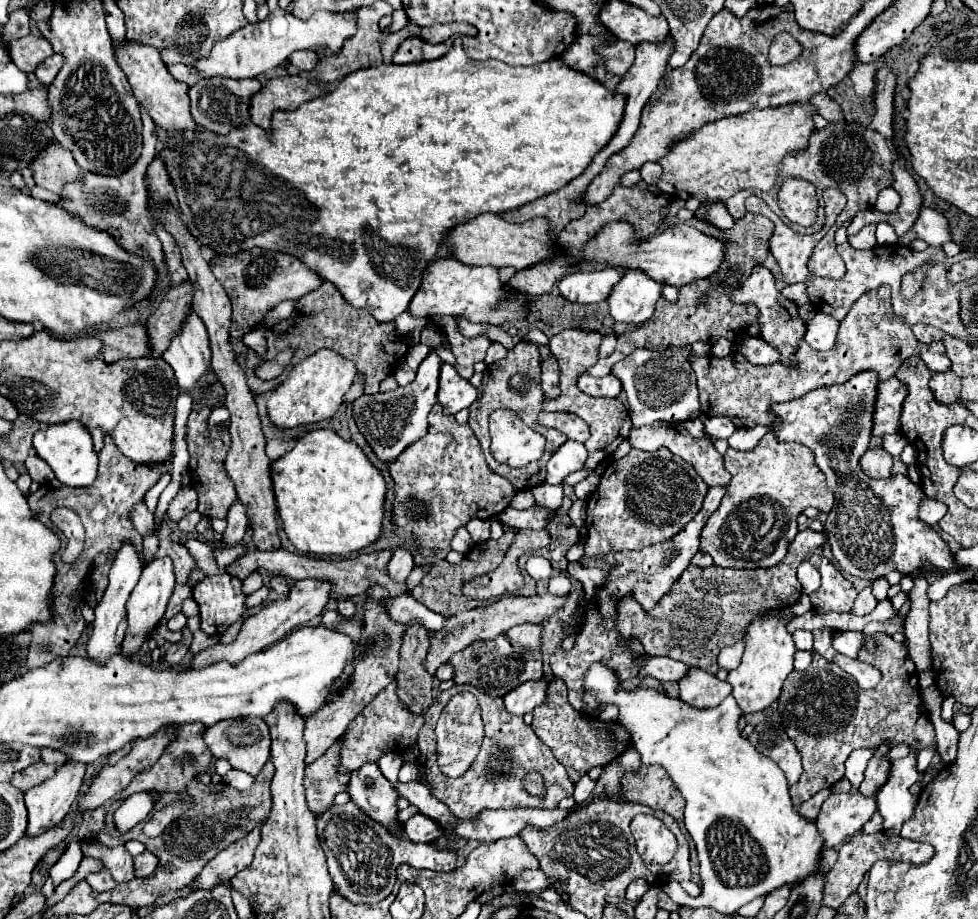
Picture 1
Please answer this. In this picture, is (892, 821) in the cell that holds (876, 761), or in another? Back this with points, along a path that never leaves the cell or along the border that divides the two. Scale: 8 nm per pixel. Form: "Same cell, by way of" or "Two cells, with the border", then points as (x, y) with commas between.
Two cells, with the border (875, 797), (875, 794), (878, 794), (879, 788), (882, 788), (883, 784), (887, 782), (887, 778), (889, 778), (891, 769), (890, 761)

